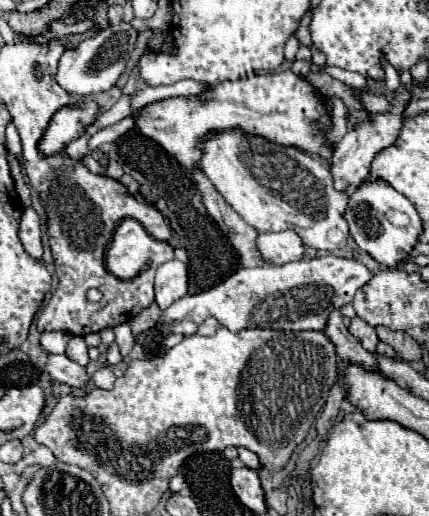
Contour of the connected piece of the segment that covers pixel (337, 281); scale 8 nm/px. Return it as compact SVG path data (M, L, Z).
M325 256L325 258L313 258L313 260L299 260L299 262L289 262L283 266L259 266L259 268L245 268L239 265L235 274L221 282L215 288L203 290L199 294L187 294L175 304L171 304L167 310L163 310L159 324L155 326L157 332L169 336L169 334L181 334L181 336L193 336L199 328L199 324L213 316L219 320L221 326L227 326L231 332L239 332L245 328L271 328L271 330L323 330L323 322L327 322L327 310L331 306L341 308L349 302L353 302L355 292L365 286L373 274L363 262L349 260L349 258L335 258L335 256Z

